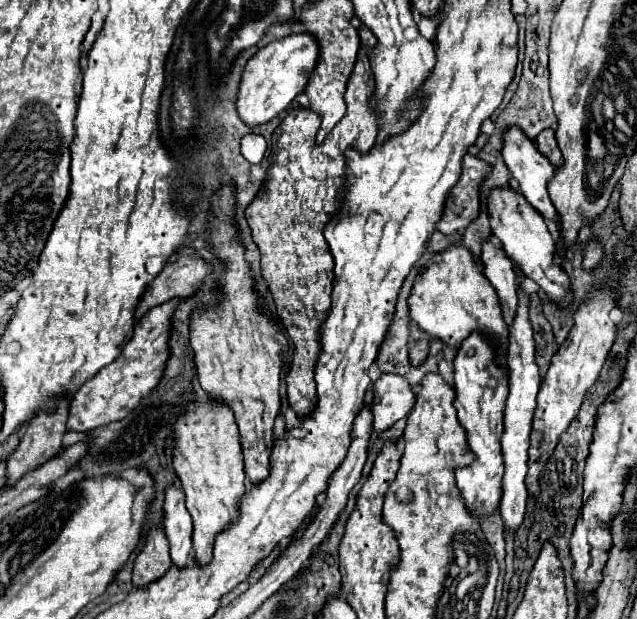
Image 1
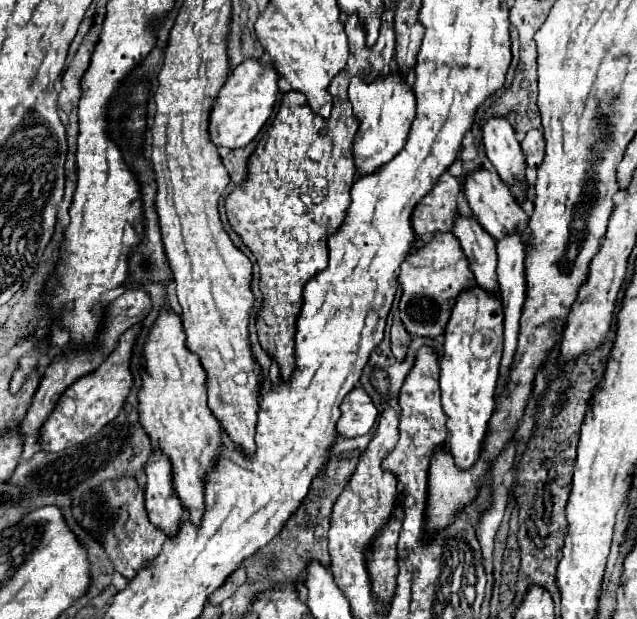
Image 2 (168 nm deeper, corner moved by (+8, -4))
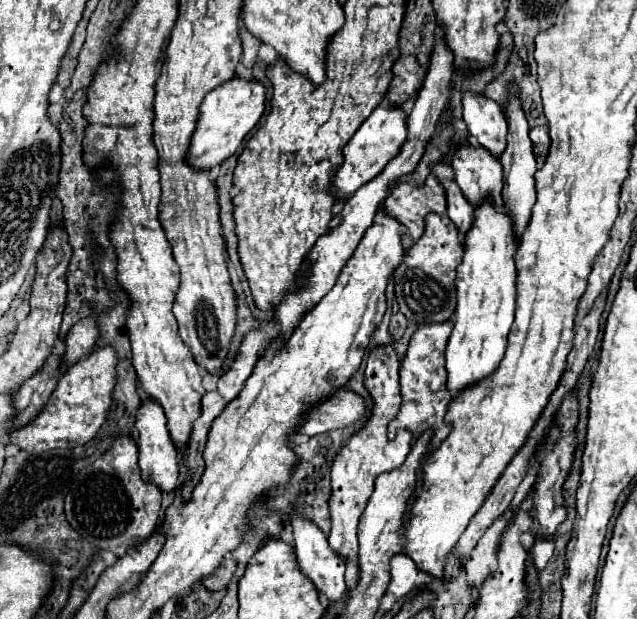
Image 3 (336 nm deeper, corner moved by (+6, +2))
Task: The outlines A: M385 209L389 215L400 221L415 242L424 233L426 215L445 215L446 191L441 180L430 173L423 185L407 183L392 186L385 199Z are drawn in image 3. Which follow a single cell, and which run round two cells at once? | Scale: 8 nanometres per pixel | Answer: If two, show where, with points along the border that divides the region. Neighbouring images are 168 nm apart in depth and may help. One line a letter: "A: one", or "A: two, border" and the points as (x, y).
A: one

